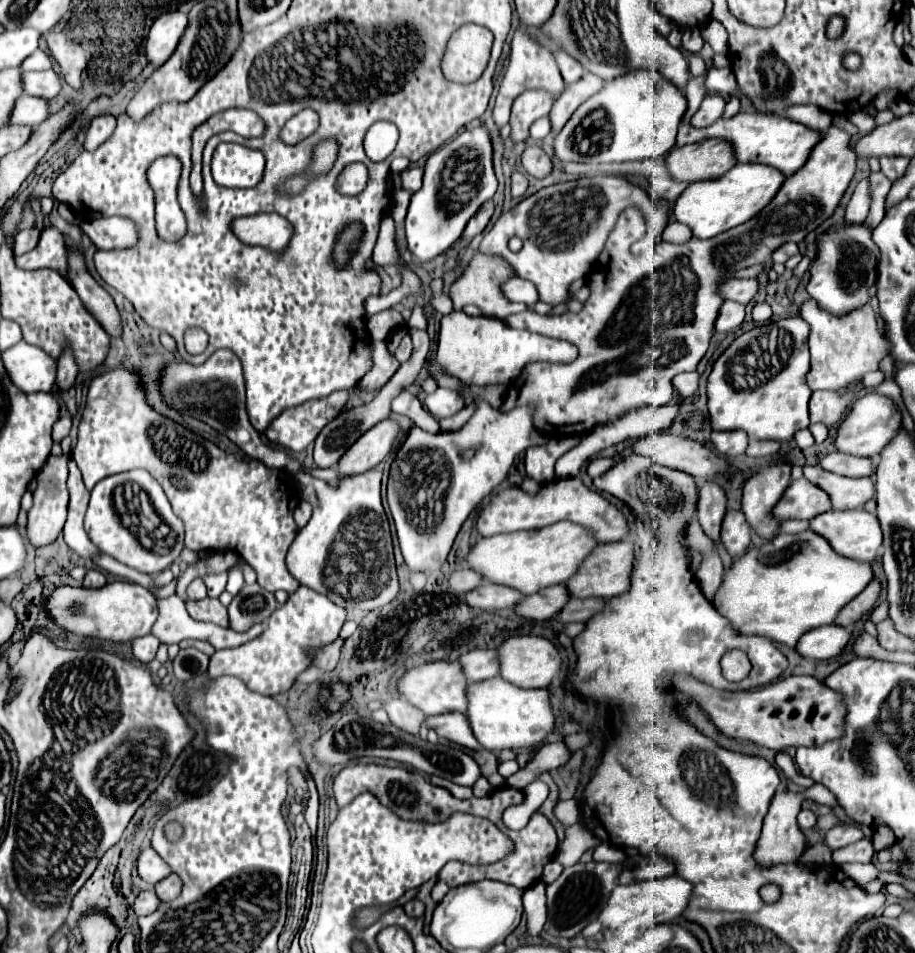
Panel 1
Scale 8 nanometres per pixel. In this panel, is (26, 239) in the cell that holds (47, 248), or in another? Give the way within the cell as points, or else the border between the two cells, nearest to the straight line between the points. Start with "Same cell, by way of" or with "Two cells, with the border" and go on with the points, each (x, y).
Two cells, with the border (15, 257), (22, 256), (23, 254), (26, 254), (27, 252), (34, 250), (37, 247), (37, 244), (39, 243), (42, 231)

